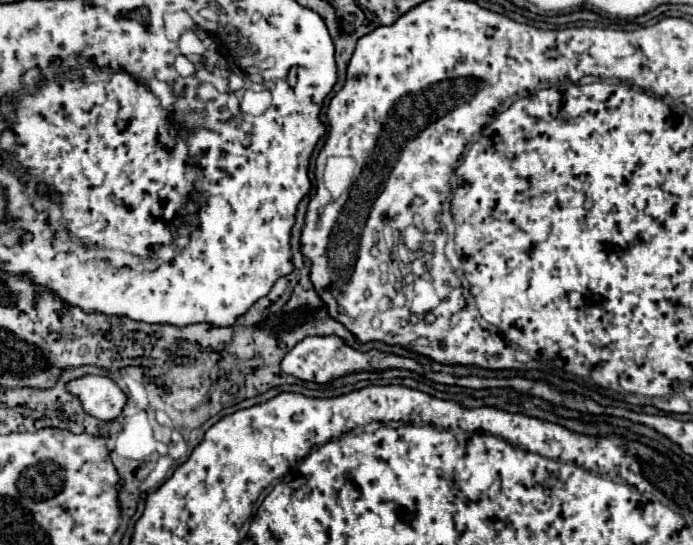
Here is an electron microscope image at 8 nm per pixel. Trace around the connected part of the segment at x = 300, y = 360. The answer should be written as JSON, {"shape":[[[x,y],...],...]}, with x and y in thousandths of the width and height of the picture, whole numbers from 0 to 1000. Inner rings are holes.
{"shape":[[[443,617],[423,642],[417,642],[411,650],[411,657],[405,661],[405,679],[411,686],[420,686],[420,690],[426,690],[431,697],[443,697],[443,701],[457,701],[457,705],[469,705],[469,701],[489,694],[489,690],[498,690],[504,683],[518,683],[518,679],[538,683],[538,679],[558,679],[558,675],[584,675],[584,679],[599,679],[605,686],[613,683],[613,675],[596,657],[556,650],[547,642],[518,646],[518,642],[501,635],[486,617]]]}

